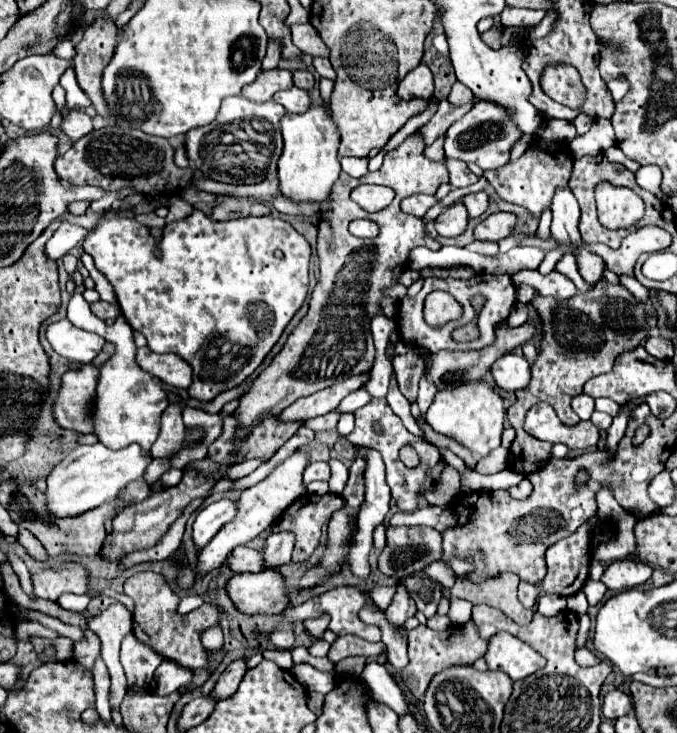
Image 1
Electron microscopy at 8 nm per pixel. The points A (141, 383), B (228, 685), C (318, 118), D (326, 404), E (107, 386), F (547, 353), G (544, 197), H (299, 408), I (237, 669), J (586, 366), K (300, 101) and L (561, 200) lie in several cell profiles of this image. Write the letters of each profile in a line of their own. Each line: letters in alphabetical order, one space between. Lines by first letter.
A E
B I
C
D H
F J
G
K
L

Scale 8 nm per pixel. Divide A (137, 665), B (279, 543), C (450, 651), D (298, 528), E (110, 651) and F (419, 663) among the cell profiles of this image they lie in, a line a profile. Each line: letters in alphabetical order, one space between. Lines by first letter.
A
B
C F
D
E

